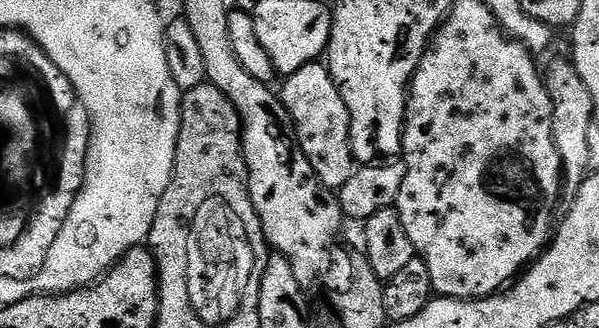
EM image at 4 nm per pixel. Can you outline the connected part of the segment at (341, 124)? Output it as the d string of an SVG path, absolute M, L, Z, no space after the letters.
M310 61L282 83L281 100L293 119L299 146L301 151L305 151L305 159L309 159L317 179L321 179L325 187L336 191L345 187L345 183L353 179L357 168L351 150L349 107L345 107L345 99L341 99L341 91L337 91L337 83L333 83L326 64Z

